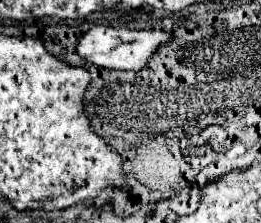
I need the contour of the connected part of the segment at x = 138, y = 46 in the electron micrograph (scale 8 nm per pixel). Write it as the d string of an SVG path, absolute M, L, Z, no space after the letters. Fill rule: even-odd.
M95 26L91 28L77 44L77 52L87 62L99 66L99 68L111 68L111 70L141 70L149 64L151 56L165 44L173 40L173 34L163 30L131 30L131 28L111 28L111 26Z

